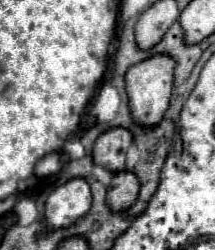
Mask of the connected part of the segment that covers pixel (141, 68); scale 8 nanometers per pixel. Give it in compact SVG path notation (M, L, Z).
M158 53L154 57L148 57L136 65L132 65L126 71L126 91L128 91L128 99L130 99L130 111L136 123L144 125L144 127L152 127L158 121L162 121L168 105L170 105L170 93L172 93L172 85L174 85L174 67L176 61L170 55Z

